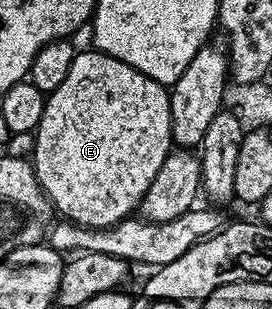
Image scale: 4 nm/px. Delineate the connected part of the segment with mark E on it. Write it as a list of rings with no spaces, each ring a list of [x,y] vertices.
[[[78,52],[67,79],[45,98],[43,119],[35,130],[31,164],[48,204],[66,222],[95,229],[110,229],[140,206],[145,192],[155,183],[159,167],[174,148],[169,89],[143,75],[135,67],[106,53]]]

